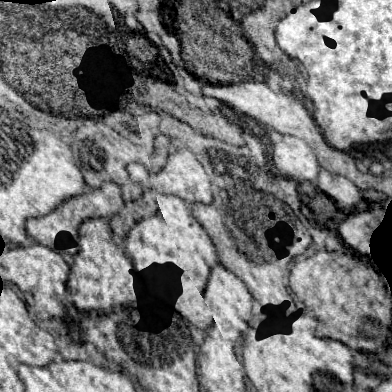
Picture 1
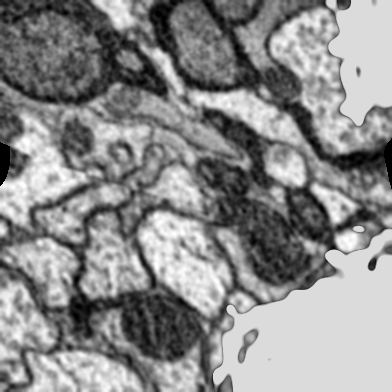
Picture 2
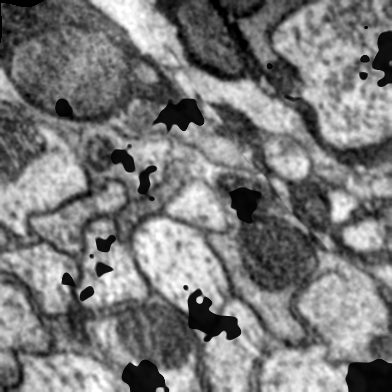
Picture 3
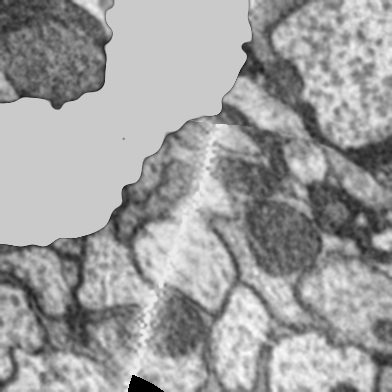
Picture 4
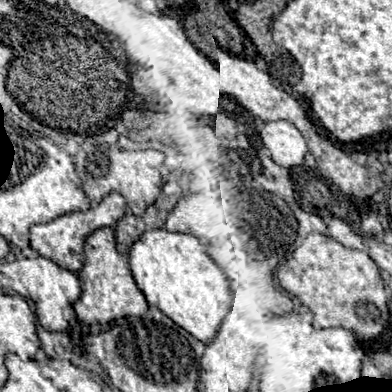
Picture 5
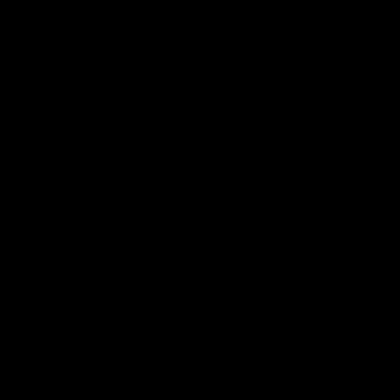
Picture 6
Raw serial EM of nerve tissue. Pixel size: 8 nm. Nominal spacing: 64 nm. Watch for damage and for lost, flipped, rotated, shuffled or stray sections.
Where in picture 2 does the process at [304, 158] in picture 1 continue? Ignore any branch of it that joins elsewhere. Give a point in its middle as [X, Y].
[280, 163]

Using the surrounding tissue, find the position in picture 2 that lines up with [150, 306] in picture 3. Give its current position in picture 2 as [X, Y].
[155, 300]

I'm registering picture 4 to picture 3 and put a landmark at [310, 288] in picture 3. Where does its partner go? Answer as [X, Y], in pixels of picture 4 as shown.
[316, 272]

